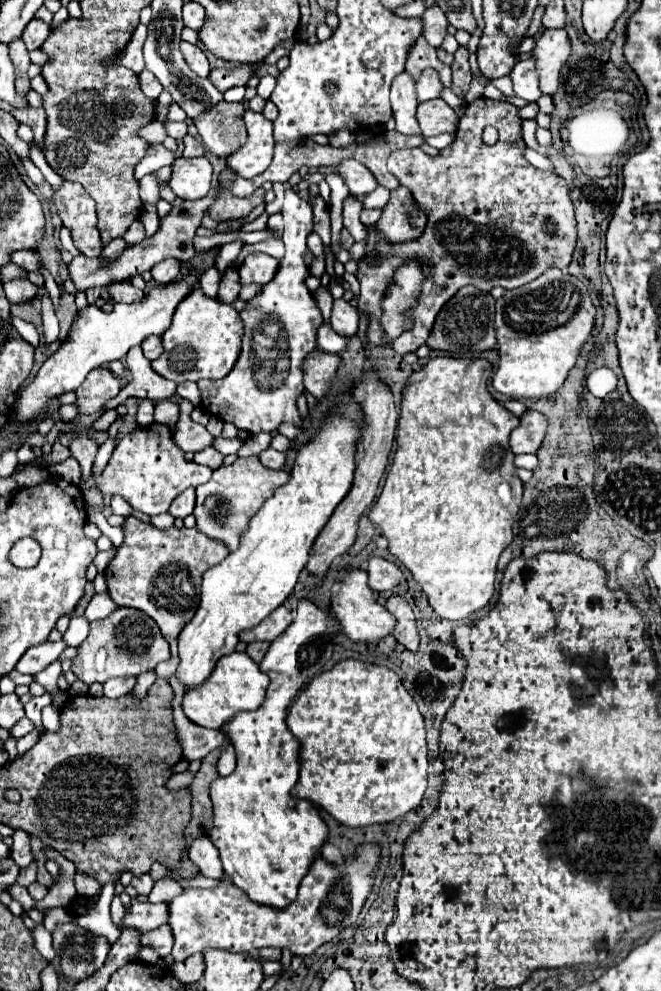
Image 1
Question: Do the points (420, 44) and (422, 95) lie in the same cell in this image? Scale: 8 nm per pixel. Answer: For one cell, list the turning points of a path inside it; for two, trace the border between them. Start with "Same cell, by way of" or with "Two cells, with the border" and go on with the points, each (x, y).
Two cells, with the border (416, 80), (419, 79), (420, 74), (425, 69), (435, 69), (440, 77), (440, 80), (442, 81), (442, 84), (444, 85), (444, 88)

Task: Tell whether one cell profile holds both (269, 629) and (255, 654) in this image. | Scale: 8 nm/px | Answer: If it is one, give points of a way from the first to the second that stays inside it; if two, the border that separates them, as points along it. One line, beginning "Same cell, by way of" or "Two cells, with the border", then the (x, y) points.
Two cells, with the border (247, 644), (258, 640), (268, 641), (270, 644)

